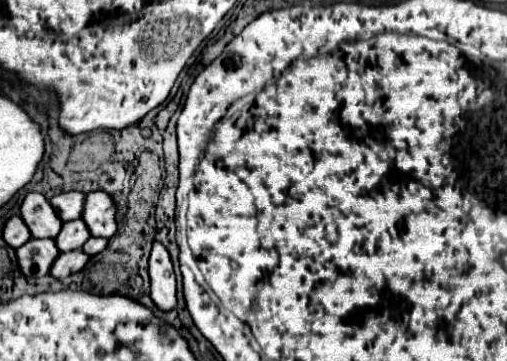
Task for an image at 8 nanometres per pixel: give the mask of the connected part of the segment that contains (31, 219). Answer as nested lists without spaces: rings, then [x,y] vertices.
[[[28,193],[20,207],[20,217],[34,239],[54,239],[60,233],[62,221],[40,193]]]

